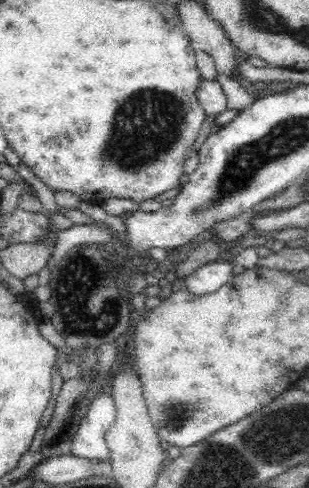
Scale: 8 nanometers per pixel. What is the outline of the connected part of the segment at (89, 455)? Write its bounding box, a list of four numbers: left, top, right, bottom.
[71,391,116,463]

